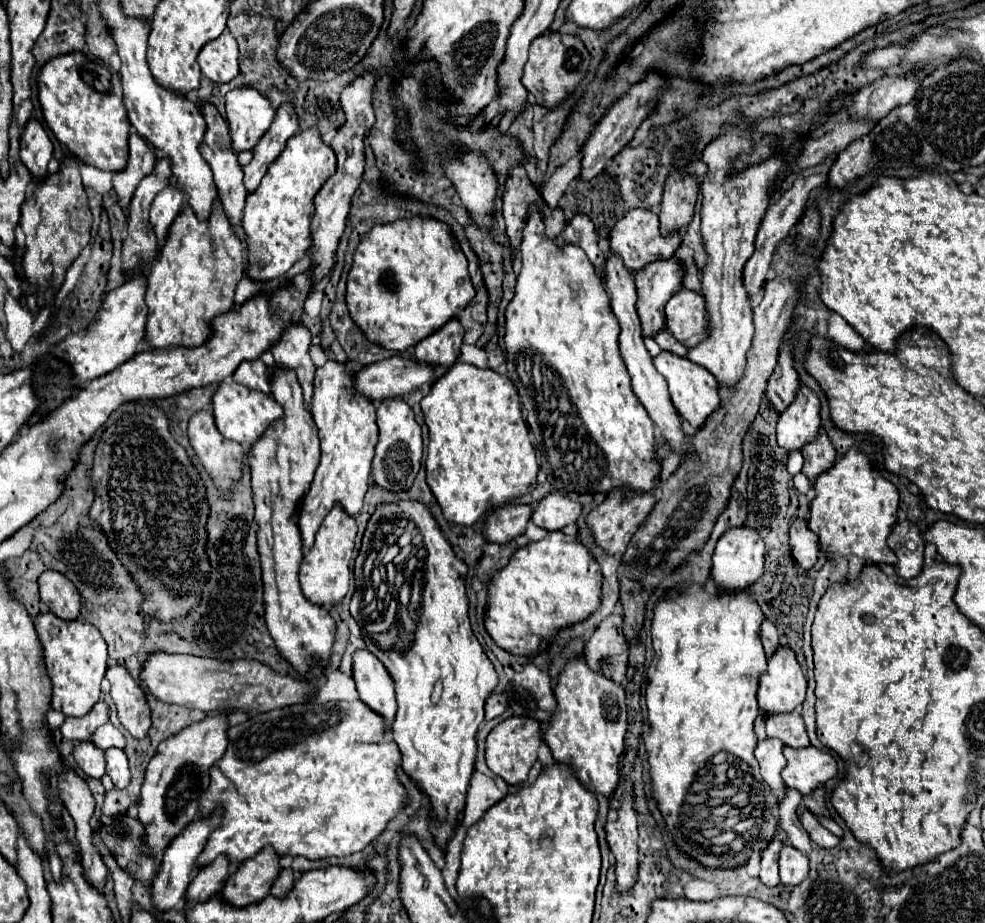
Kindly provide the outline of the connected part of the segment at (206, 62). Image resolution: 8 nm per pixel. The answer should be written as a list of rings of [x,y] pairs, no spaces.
[[[223,32],[217,40],[207,42],[199,52],[199,66],[201,72],[211,82],[231,82],[239,74],[239,52],[237,42],[231,32]]]

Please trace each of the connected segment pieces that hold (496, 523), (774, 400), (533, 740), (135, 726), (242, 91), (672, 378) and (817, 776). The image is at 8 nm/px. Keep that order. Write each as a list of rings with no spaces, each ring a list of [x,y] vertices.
[[[505,504],[497,508],[491,516],[487,516],[483,524],[483,536],[487,542],[505,544],[515,536],[525,532],[525,524],[529,522],[531,508],[525,504]]]
[[[783,342],[781,352],[779,352],[777,368],[769,378],[769,386],[767,386],[765,394],[767,394],[767,400],[769,400],[771,408],[775,408],[781,414],[793,402],[797,390],[799,390],[799,380],[797,380],[795,368],[793,368],[791,344]]]
[[[517,716],[507,718],[497,724],[487,736],[487,766],[507,784],[523,784],[527,780],[531,764],[537,760],[537,748],[541,746],[541,742],[541,728],[537,720]]]
[[[113,664],[107,668],[107,680],[111,684],[111,698],[117,708],[117,716],[121,726],[133,738],[145,738],[149,732],[149,706],[145,702],[141,686],[131,678],[129,670],[123,664]]]
[[[235,88],[227,94],[227,122],[233,152],[253,150],[271,126],[275,112],[267,98],[253,88]]]
[[[661,352],[653,362],[655,362],[657,372],[663,374],[663,378],[669,384],[669,394],[671,394],[673,406],[677,408],[679,416],[683,420],[687,420],[695,430],[699,430],[705,424],[705,420],[721,408],[721,400],[717,394],[719,386],[717,386],[715,376],[709,370],[705,370],[703,366],[699,366],[687,358],[679,358],[671,352]]]
[[[785,746],[783,754],[787,758],[787,766],[783,768],[783,782],[801,794],[809,794],[819,784],[825,784],[837,774],[835,758],[825,750],[817,750],[815,746]]]

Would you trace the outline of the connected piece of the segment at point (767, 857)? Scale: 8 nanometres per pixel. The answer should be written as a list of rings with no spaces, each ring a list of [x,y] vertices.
[[[777,828],[777,836],[775,840],[771,840],[771,844],[763,850],[761,854],[761,872],[759,872],[759,880],[765,886],[777,886],[779,884],[779,874],[777,874],[777,856],[779,856],[779,848],[783,848],[783,844],[779,842],[779,830]]]

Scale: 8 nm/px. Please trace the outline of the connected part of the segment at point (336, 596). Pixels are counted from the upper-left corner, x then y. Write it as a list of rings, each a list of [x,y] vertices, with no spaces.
[[[333,508],[325,520],[321,522],[315,544],[311,550],[303,554],[301,562],[301,572],[299,572],[299,582],[301,582],[301,592],[307,600],[311,600],[317,606],[335,606],[339,604],[347,590],[349,590],[349,560],[355,548],[355,536],[357,536],[357,524],[351,516],[343,516],[343,508]]]

